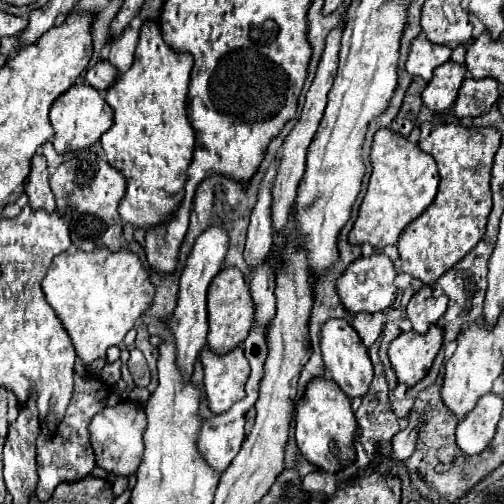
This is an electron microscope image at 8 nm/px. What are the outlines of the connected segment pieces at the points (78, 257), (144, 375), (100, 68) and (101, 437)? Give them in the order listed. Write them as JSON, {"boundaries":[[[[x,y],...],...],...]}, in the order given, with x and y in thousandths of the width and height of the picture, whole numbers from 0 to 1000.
{"boundaries":[[[[194,492],[187,500],[151,496],[151,500],[115,504],[103,516],[103,524],[83,556],[83,579],[91,587],[91,599],[103,607],[103,615],[119,631],[123,647],[131,651],[135,667],[143,671],[151,706],[163,714],[167,726],[183,722],[194,710],[210,710],[210,694],[246,675],[250,659],[298,611],[302,591],[306,591],[306,567],[298,563],[294,540],[282,528],[278,512],[270,504],[262,504],[258,496],[218,500],[214,492]]],[[[262,690],[258,694],[258,714],[254,714],[254,730],[258,730],[258,742],[270,758],[270,766],[294,766],[298,758],[298,734],[294,734],[294,722],[282,706],[278,694]]],[[[194,123],[171,143],[171,159],[190,179],[214,179],[222,163],[234,155],[234,139],[218,123]]],[[[246,794],[246,798],[234,798],[226,810],[206,810],[179,833],[175,853],[179,853],[175,869],[187,889],[190,921],[198,929],[206,929],[222,940],[234,940],[234,944],[258,944],[270,937],[282,897],[286,897],[282,861],[290,853],[290,821],[286,821],[286,806],[278,798]]]]}

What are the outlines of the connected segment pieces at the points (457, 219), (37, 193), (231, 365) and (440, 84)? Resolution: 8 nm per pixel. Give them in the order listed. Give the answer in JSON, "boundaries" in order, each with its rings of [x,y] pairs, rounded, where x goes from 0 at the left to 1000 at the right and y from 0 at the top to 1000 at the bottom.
{"boundaries":[[[[837,242],[829,290],[861,310],[873,341],[873,369],[861,405],[798,460],[790,500],[798,508],[798,540],[837,556],[845,567],[861,567],[865,556],[917,516],[964,460],[964,437],[976,413],[972,337],[992,290],[992,262],[984,254]]],[[[67,310],[63,313],[63,337],[56,345],[56,357],[48,361],[48,381],[60,393],[60,413],[63,417],[91,417],[103,425],[111,417],[107,409],[107,385],[95,365],[95,333],[91,333],[91,313],[87,310]]],[[[405,690],[397,718],[405,730],[405,778],[413,810],[425,821],[452,813],[464,798],[488,786],[484,766],[496,746],[496,722],[480,690],[464,690],[444,706]]],[[[897,119],[869,131],[861,143],[861,155],[837,183],[837,202],[861,222],[889,218],[905,198],[921,147],[925,147],[925,131],[905,127]]]]}

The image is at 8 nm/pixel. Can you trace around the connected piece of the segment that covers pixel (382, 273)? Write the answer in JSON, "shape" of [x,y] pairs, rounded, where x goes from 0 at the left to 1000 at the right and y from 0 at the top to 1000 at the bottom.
{"shape":[[[746,500],[730,512],[714,508],[710,516],[702,516],[687,536],[683,544],[671,552],[671,587],[683,603],[683,611],[698,623],[710,623],[710,619],[750,619],[750,615],[766,615],[782,603],[786,595],[786,563],[782,563],[782,552],[786,552],[786,536],[778,528],[778,520],[770,516],[766,504],[758,500]]]}

